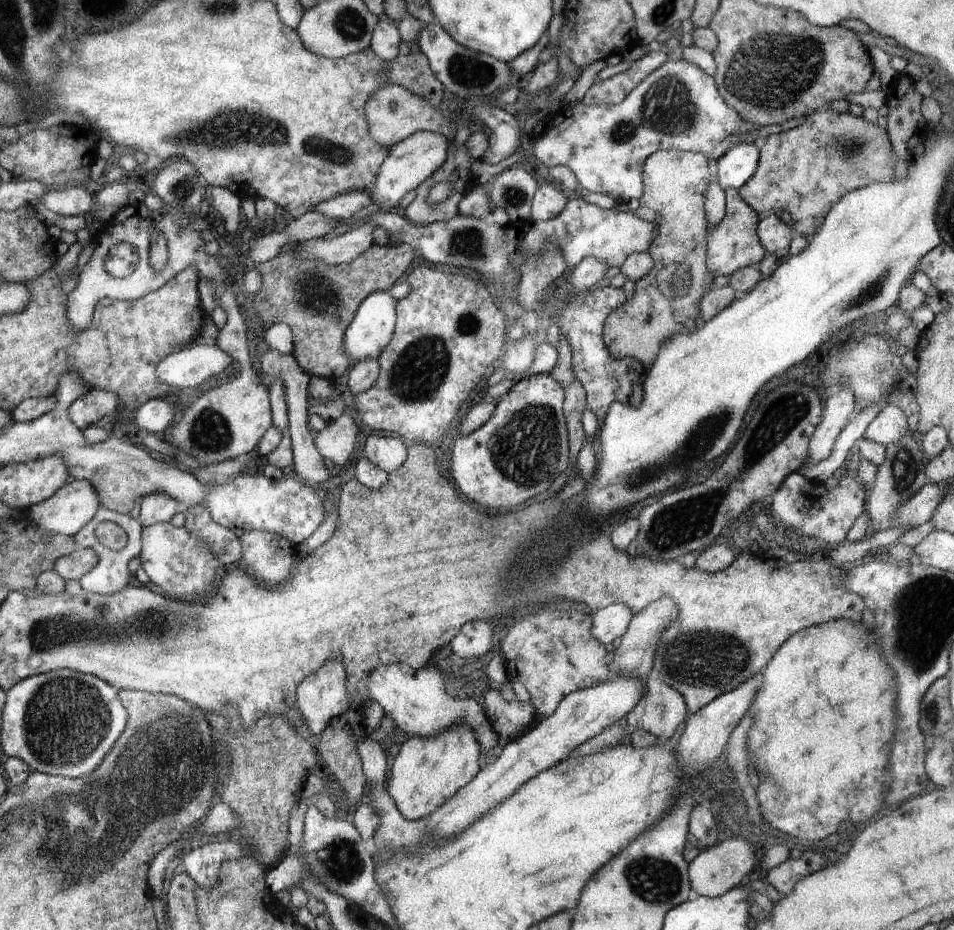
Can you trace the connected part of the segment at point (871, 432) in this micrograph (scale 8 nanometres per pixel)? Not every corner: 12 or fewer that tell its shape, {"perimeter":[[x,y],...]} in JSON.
{"perimeter":[[886,405],[864,438],[886,446],[901,440],[908,424],[904,411]]}

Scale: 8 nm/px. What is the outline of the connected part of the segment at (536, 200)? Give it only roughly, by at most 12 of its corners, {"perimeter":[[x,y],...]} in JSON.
{"perimeter":[[551,183],[538,187],[530,224],[556,218],[567,200]]}

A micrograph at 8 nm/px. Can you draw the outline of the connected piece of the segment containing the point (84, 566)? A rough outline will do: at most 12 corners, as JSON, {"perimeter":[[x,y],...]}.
{"perimeter":[[90,547],[56,561],[53,571],[65,581],[79,580],[96,566]]}

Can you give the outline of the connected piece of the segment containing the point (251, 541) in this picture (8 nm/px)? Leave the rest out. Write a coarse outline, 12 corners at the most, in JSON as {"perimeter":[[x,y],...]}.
{"perimeter":[[268,531],[239,539],[242,565],[271,585],[287,580],[296,545]]}

